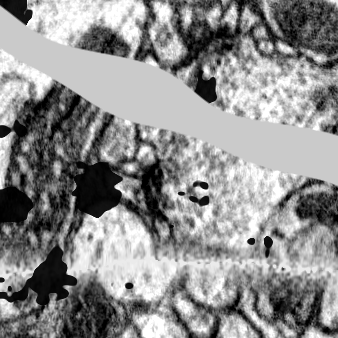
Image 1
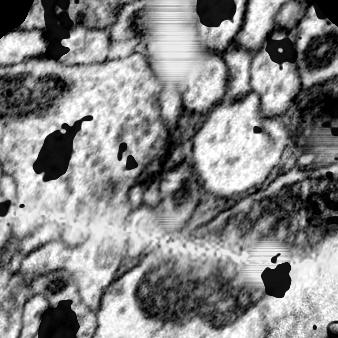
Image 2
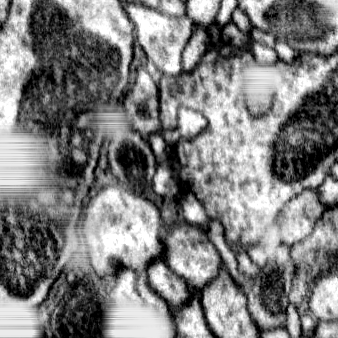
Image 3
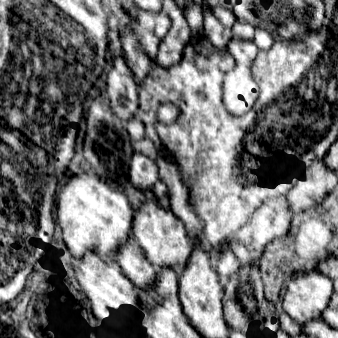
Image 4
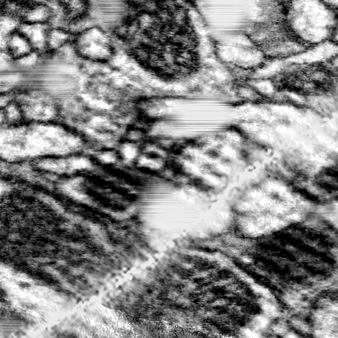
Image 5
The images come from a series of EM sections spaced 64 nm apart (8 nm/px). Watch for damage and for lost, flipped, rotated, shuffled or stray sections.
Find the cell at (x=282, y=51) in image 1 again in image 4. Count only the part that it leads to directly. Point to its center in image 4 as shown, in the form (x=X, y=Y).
(x=263, y=40)

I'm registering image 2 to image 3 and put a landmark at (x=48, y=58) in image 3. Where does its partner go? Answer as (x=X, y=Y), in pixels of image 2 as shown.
(x=190, y=334)

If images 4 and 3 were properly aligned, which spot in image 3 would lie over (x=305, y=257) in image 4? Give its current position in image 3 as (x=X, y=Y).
(x=329, y=262)

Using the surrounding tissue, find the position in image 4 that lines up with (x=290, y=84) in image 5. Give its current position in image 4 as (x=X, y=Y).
(x=240, y=290)

